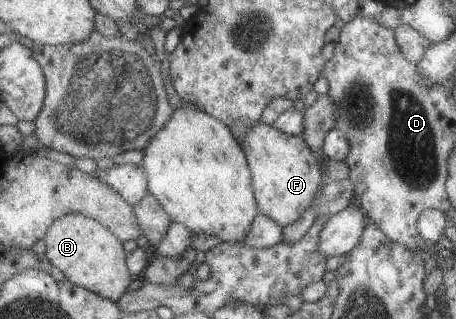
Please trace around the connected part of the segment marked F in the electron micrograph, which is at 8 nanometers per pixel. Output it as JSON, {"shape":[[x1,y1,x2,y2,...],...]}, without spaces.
{"shape":[[259,120,248,133,242,147,248,156,260,213,284,227,301,219,314,206,324,179,321,161,310,144,303,136,281,132]]}

